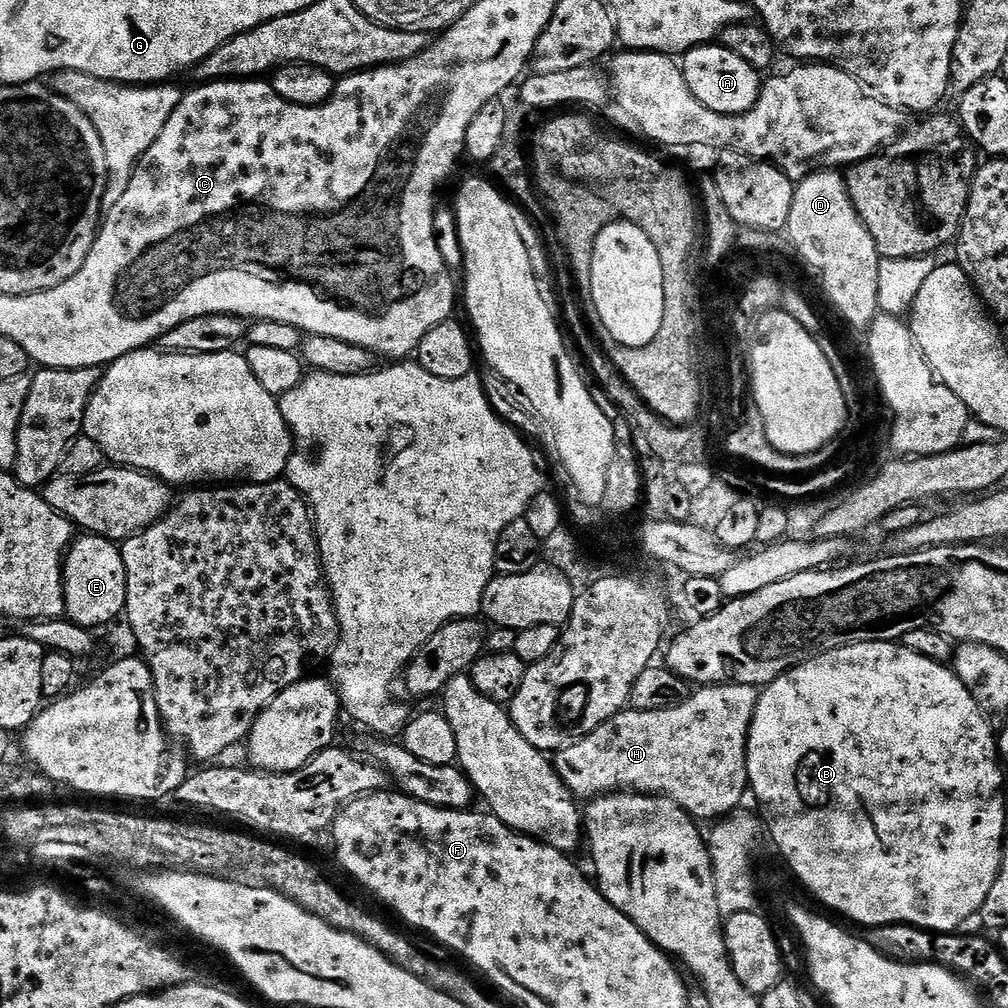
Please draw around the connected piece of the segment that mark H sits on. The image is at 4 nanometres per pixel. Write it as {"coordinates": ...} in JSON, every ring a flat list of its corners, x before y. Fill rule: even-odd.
{"coordinates":[[710,684,697,687,689,695,686,702,666,710,646,710,643,712,637,708,629,707,625,711,614,714,614,718,602,722,602,726,598,726,598,730,586,734,586,738,582,738,577,744,566,746,561,752,555,753,556,773,560,775,562,782,572,792,572,795,584,802,591,802,598,796,615,794,621,790,631,790,636,794,651,794,670,798,678,807,686,810,689,816,697,822,705,822,704,820,715,822,723,817,731,816,733,812,743,805,740,803,744,800,744,792,746,796,750,788,748,782,748,731,752,725,754,710,760,701,760,694,761,689,754,684]]}

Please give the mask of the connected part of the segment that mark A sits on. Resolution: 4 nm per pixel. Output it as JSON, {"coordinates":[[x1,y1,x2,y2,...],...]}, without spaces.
{"coordinates":[[723,43,703,44,700,48,691,48,689,52,683,53,682,71,686,78,686,86,690,86,694,98,698,98,702,106,718,114,746,114,760,97,761,73,756,72,754,66,750,66,750,62,738,58,738,54,734,54,732,49]]}

